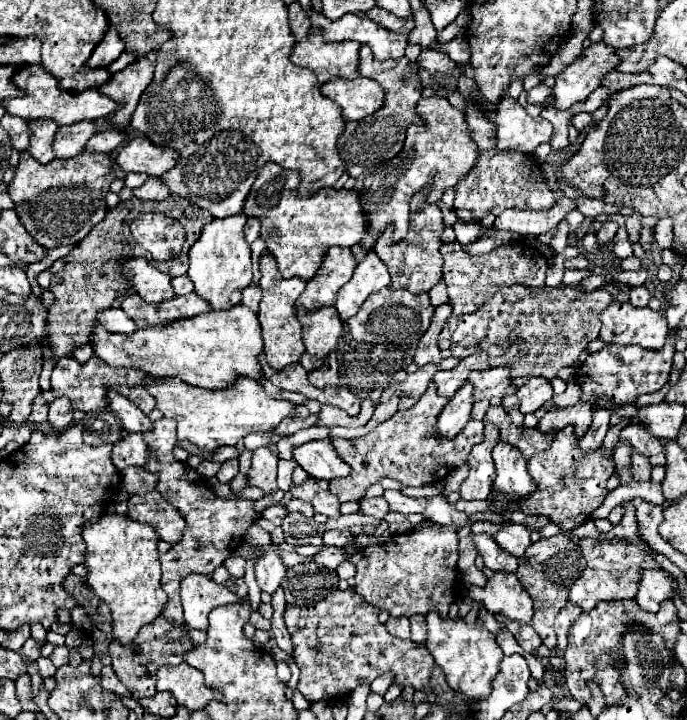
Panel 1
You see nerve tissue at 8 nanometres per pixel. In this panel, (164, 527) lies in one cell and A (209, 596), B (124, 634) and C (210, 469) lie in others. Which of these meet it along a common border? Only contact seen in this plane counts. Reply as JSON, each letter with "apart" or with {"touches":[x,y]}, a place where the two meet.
{"A":"apart","B":{"touches":[144,523]},"C":"apart"}

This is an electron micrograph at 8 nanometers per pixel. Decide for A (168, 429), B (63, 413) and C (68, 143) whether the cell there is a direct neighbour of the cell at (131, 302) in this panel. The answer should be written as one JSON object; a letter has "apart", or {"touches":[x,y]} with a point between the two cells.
{"A":"apart","B":"apart","C":"apart"}

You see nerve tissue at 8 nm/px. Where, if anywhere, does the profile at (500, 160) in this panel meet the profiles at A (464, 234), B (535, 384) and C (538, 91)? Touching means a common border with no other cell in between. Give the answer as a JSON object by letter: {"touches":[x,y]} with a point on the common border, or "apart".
{"A":{"touches":[468,221]},"B":"apart","C":"apart"}

